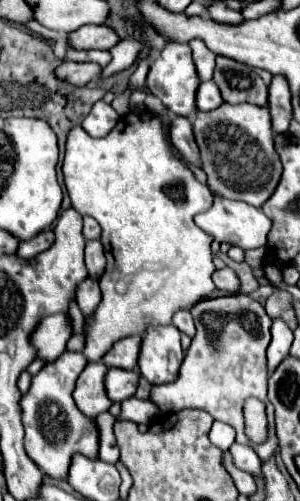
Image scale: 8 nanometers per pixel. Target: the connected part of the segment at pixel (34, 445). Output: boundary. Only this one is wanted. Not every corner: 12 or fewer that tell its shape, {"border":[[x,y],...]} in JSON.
{"border":[[64,352],[22,396],[24,448],[52,478],[98,432],[72,400],[88,360]]}

